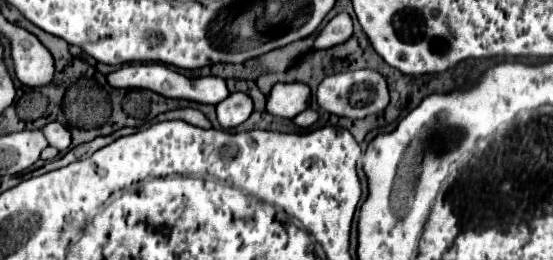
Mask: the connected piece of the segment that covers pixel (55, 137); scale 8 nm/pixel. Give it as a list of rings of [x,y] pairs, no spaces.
[[[50,122],[50,124],[46,124],[42,130],[44,130],[44,136],[48,138],[50,146],[58,148],[60,152],[66,152],[66,150],[70,148],[72,134],[70,134],[70,130],[68,130],[64,124],[60,124],[60,122]]]

